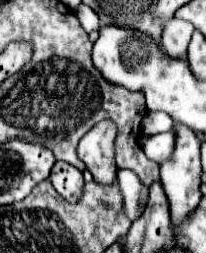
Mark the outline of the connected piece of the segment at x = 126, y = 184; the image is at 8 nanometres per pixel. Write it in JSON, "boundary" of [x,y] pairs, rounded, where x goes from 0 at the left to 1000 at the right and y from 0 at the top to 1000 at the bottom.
{"boundary":[[[626,668],[568,676],[568,731],[578,731],[578,755],[587,755],[587,787],[597,787],[597,842],[636,874],[655,874],[675,858],[684,779],[714,787],[714,747],[684,731],[675,700],[655,684],[636,684]]]}

